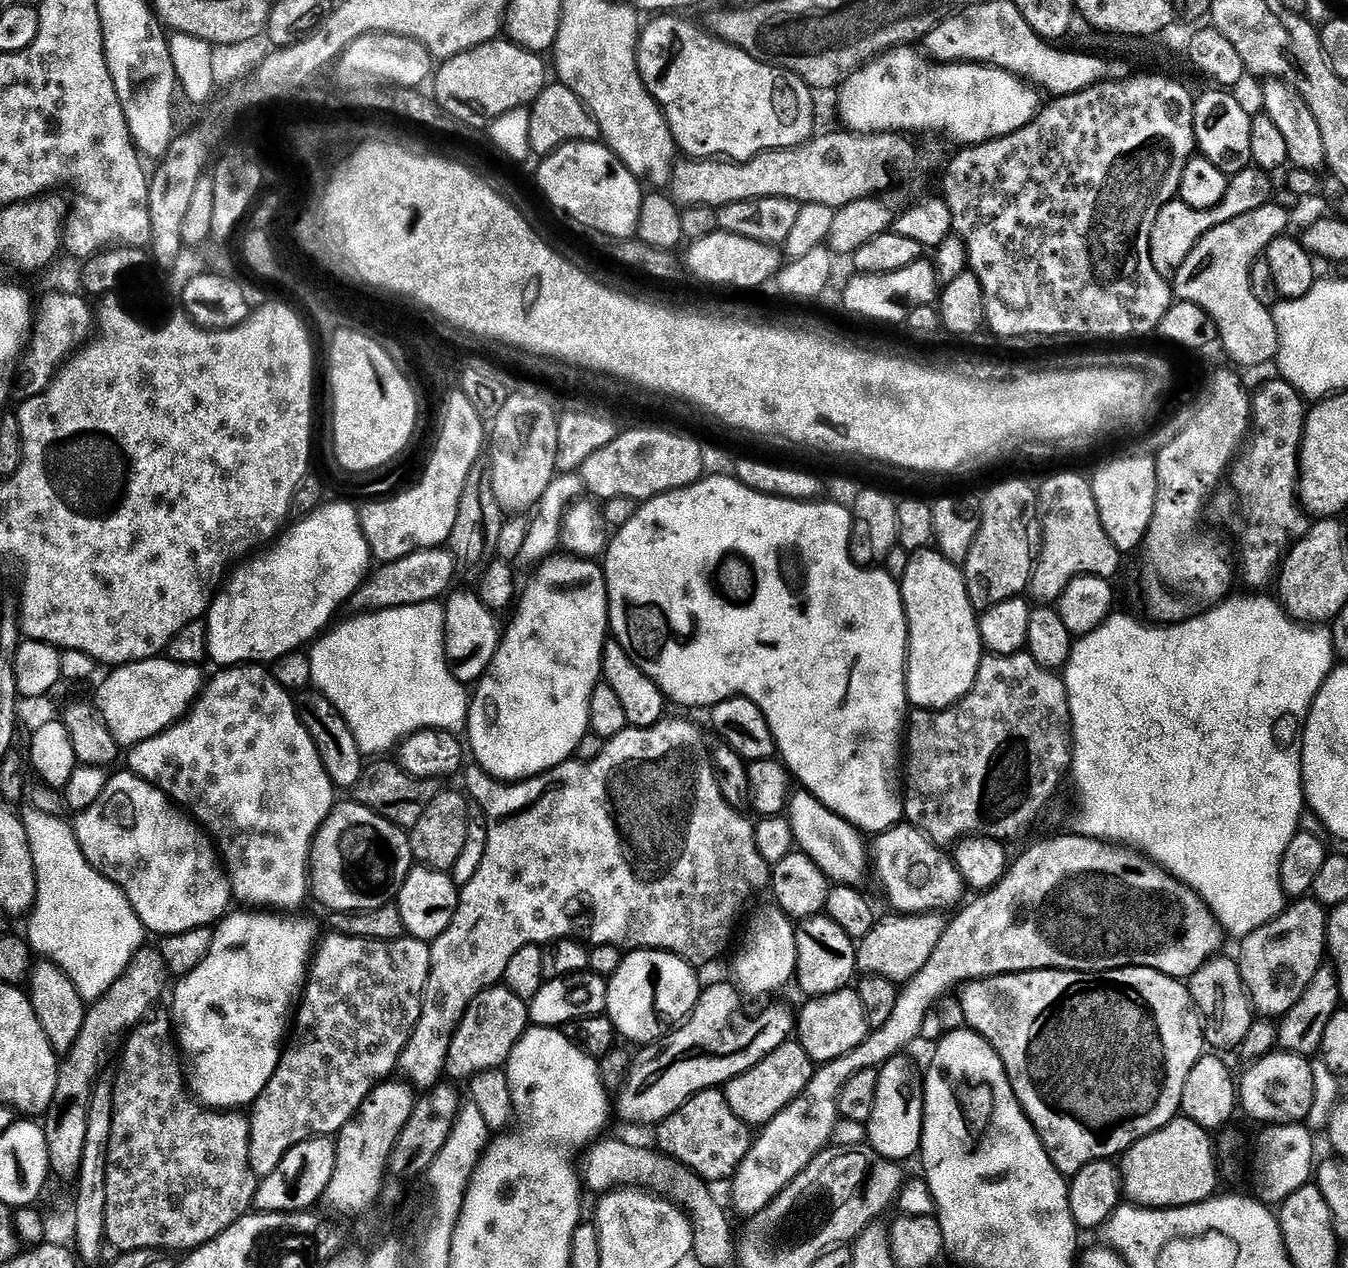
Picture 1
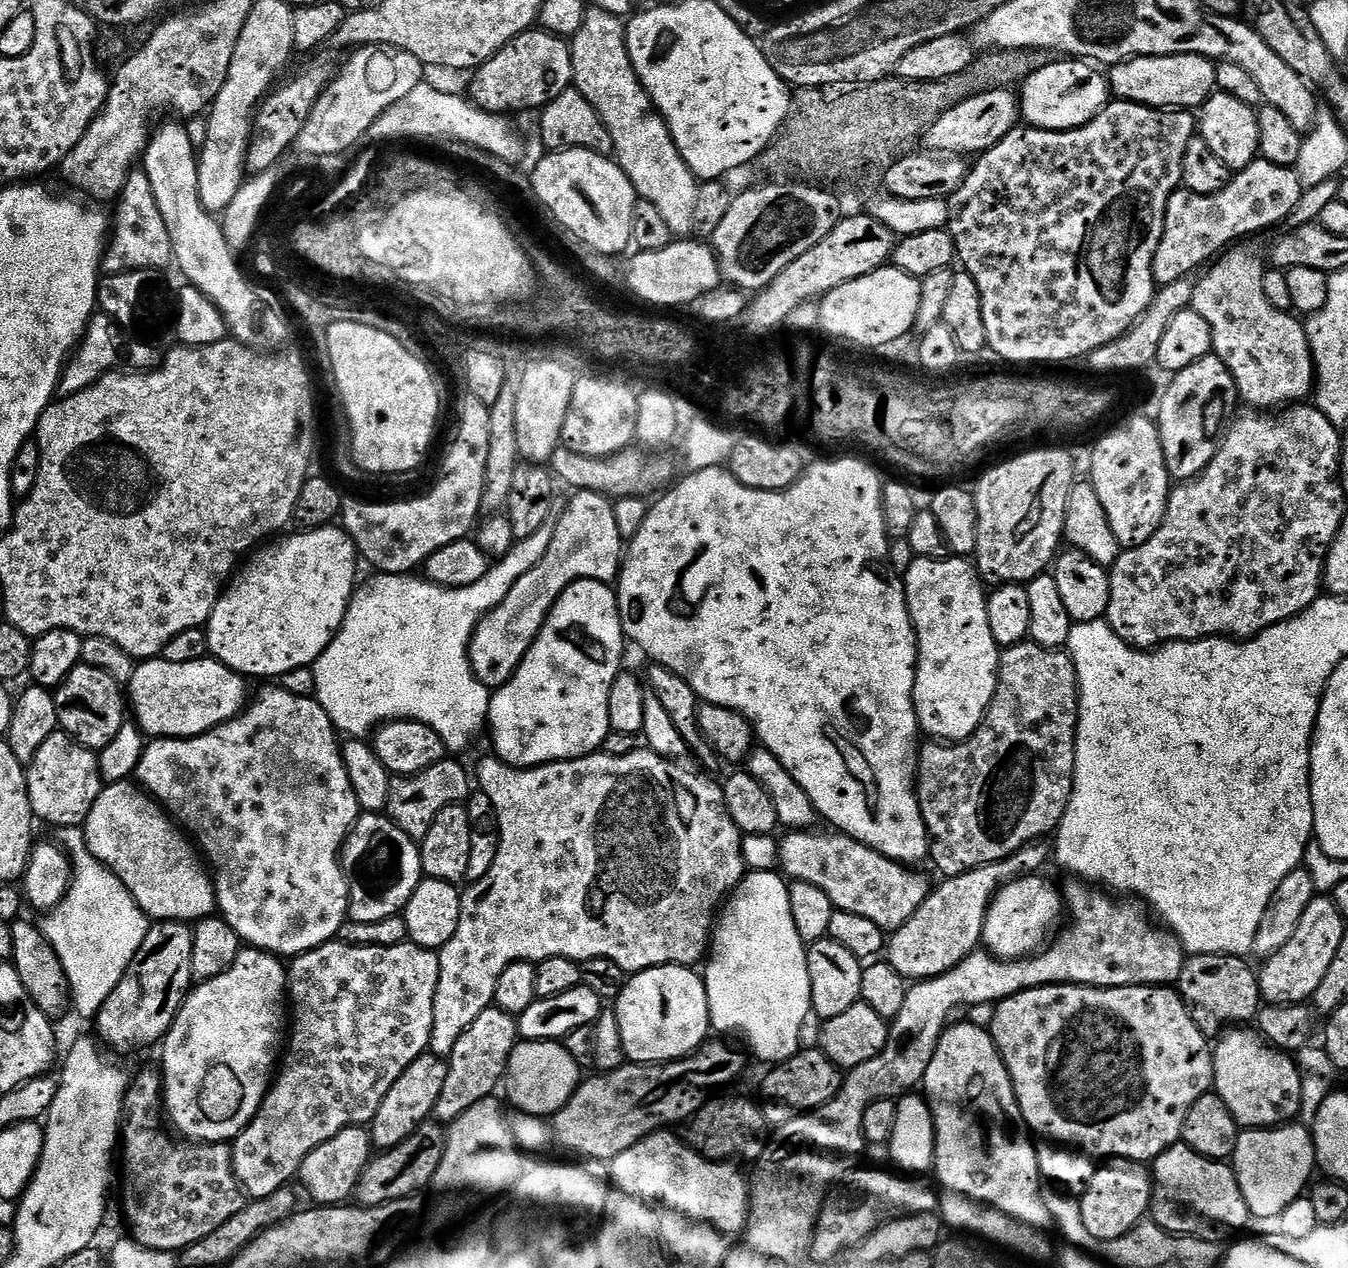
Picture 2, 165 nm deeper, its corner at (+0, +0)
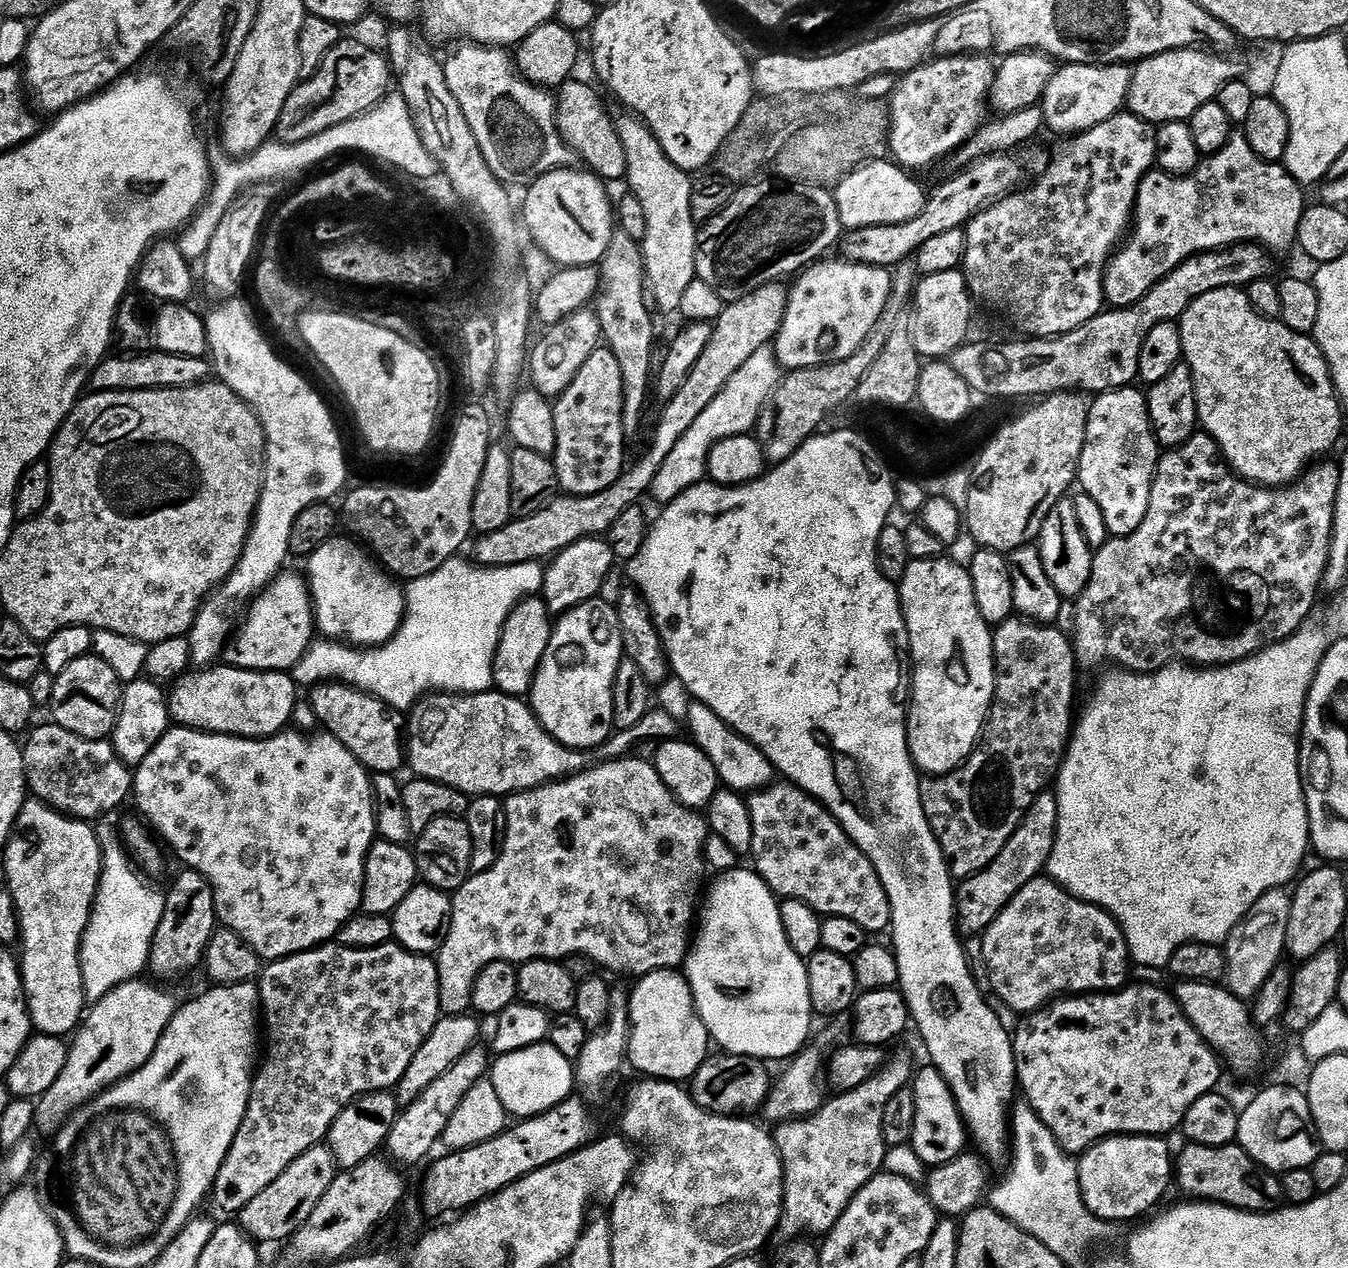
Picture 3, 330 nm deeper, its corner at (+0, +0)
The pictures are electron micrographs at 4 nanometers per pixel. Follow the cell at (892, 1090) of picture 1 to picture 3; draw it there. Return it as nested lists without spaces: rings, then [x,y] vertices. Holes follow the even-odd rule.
[[[925,1066],[921,1072],[919,1069],[915,1073],[910,1087],[916,1103],[910,1145],[917,1152],[918,1158],[925,1166],[945,1164],[958,1158],[966,1148],[966,1129],[964,1119],[960,1117],[960,1107],[957,1106],[954,1094],[944,1075],[936,1068]]]

